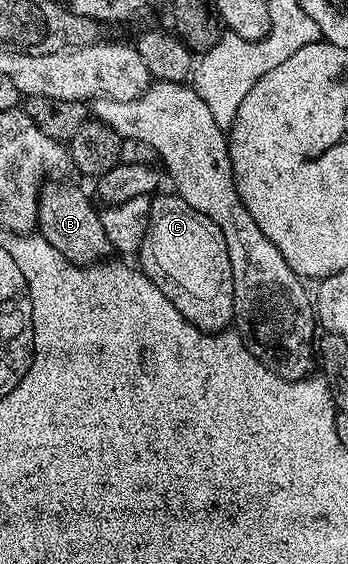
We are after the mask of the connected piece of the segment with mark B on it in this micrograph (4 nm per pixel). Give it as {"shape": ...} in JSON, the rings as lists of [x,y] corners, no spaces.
{"shape":[[[47,181],[39,193],[39,208],[37,215],[38,234],[43,236],[61,257],[79,267],[89,267],[93,263],[106,260],[107,254],[112,254],[113,248],[109,237],[105,237],[105,229],[101,226],[101,217],[96,204],[87,200],[87,195],[79,187],[74,187],[67,181]]]}

